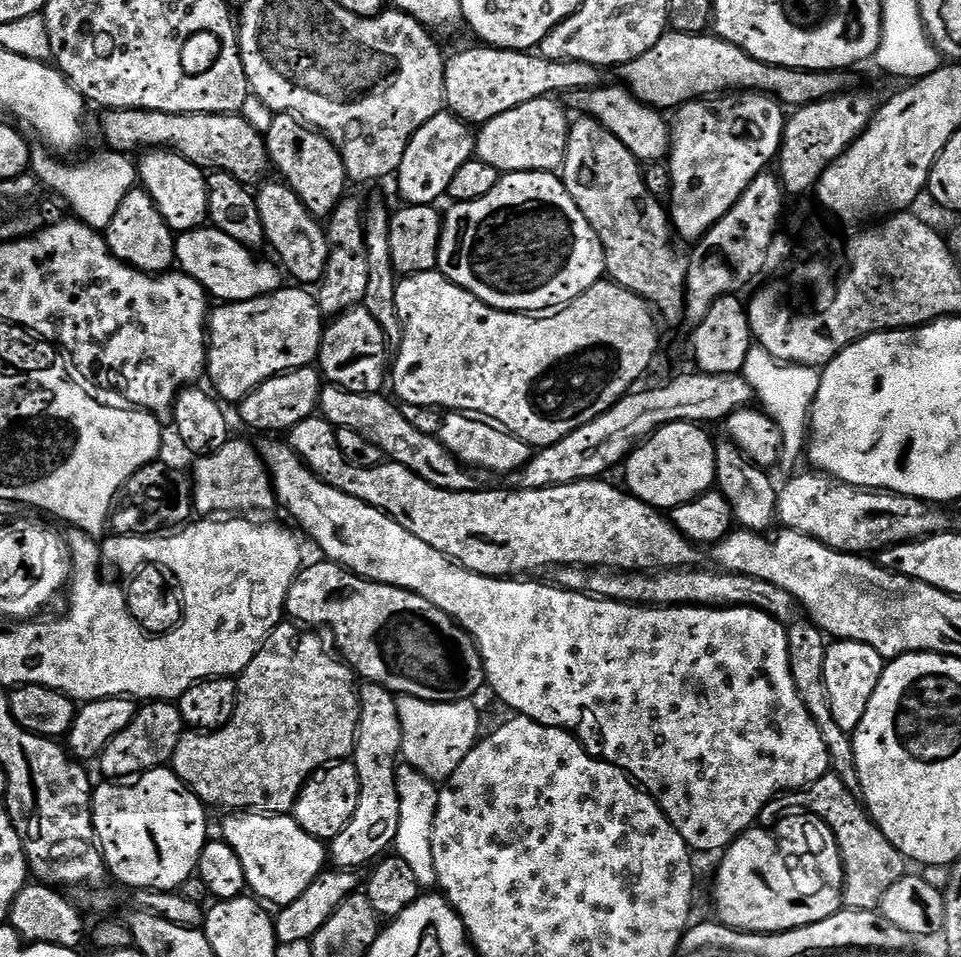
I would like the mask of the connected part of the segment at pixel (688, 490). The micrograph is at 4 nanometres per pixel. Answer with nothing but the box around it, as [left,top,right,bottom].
[622,424,716,510]

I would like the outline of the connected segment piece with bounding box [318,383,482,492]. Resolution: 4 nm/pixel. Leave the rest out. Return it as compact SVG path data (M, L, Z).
M325 383L318 412L336 428L355 430L357 434L362 434L366 442L374 442L374 446L381 448L391 463L406 466L406 470L418 474L418 478L422 478L422 482L430 482L430 486L451 492L481 491L482 484L476 477L479 475L473 469L461 464L458 457L450 454L450 450L446 450L444 443L436 436L414 430L414 422L402 414L400 404L389 400L380 392L354 394L350 390L339 388L337 384Z

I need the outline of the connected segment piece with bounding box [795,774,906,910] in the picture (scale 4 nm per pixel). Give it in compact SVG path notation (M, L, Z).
M835 774L823 776L812 787L797 791L795 796L797 806L804 808L800 810L826 822L834 834L840 860L844 864L843 907L854 910L879 909L886 890L890 890L890 886L894 886L894 882L906 874L906 861L868 815L861 797Z

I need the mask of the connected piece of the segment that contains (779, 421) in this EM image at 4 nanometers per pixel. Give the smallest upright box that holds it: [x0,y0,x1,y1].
[742,346,820,467]

